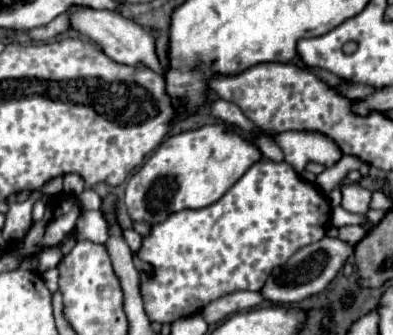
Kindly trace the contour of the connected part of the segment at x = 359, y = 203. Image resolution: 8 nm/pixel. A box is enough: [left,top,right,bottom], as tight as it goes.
[341,184,372,214]

